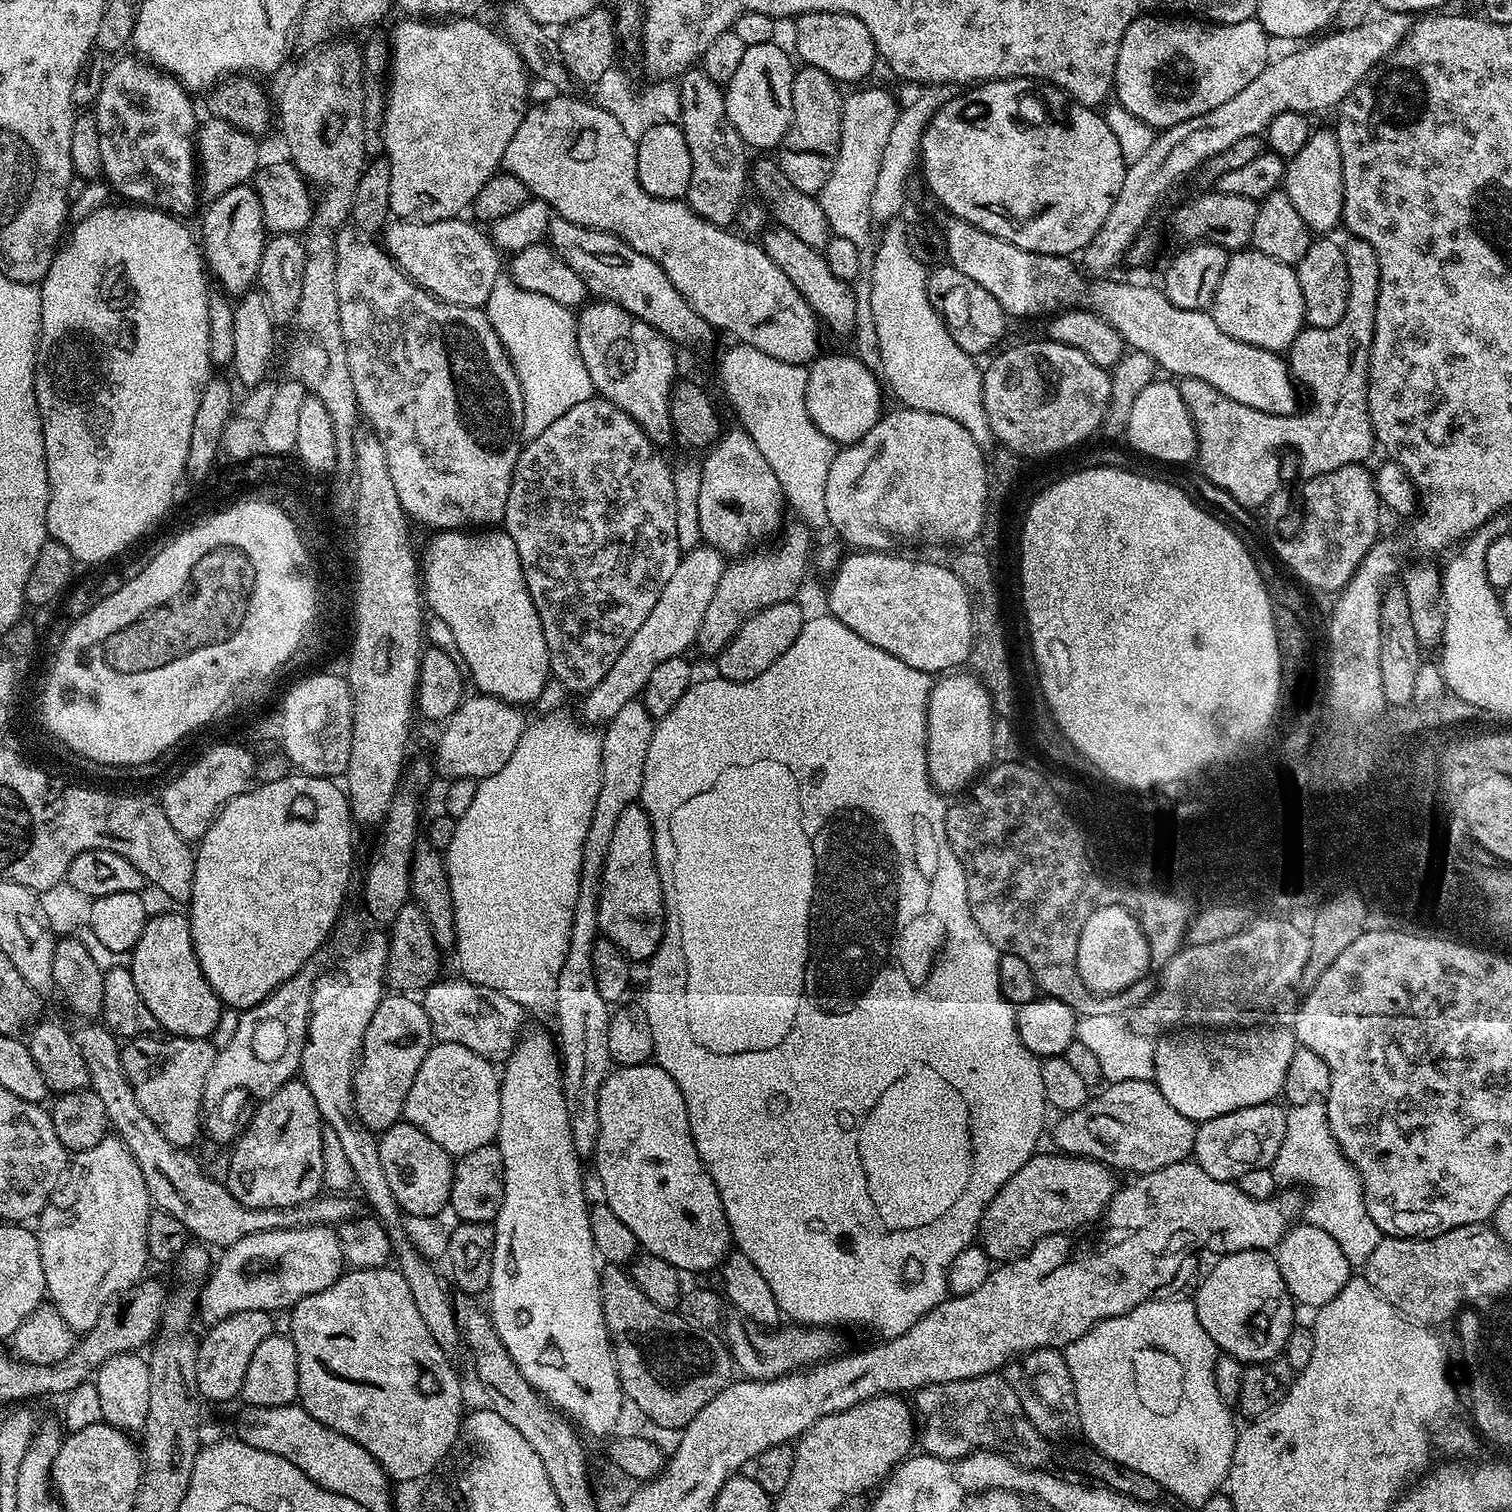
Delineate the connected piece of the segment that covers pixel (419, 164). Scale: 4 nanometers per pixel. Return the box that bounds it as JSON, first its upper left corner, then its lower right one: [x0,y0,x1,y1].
[382,18,530,224]

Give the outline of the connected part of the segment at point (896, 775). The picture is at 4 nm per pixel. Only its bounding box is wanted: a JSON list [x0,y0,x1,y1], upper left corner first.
[639,614,1046,1338]

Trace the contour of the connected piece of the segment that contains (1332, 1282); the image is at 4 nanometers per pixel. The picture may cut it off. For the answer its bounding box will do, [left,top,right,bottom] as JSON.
[1274,1222,1352,1308]

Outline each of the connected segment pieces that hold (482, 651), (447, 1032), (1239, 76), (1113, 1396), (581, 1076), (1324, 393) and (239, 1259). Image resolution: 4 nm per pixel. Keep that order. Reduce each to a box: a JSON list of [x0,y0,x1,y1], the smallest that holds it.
[[422,530,550,706],[422,979,526,1060],[1115,14,1270,130],[1063,1299,1238,1510],[555,934,613,1158],[1280,256,1380,478],[198,1224,346,1326]]

